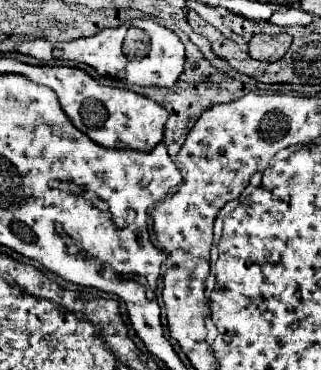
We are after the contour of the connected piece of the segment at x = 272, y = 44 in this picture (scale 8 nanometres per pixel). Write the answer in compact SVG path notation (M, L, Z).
M288 33L280 35L254 35L248 43L248 55L258 61L278 61L290 49L292 37Z

